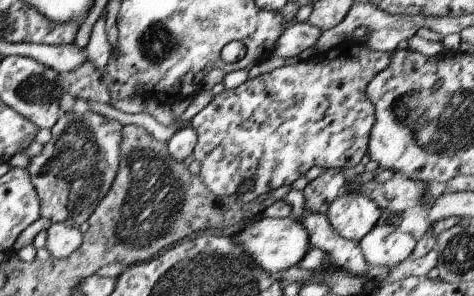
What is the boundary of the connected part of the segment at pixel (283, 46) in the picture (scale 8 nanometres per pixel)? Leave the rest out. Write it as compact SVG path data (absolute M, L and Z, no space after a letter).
M308 22L290 24L290 26L280 34L280 38L276 40L274 54L280 56L280 58L298 56L302 50L312 48L320 34L322 34L322 30L316 28L316 26L312 26L312 24L308 24Z

